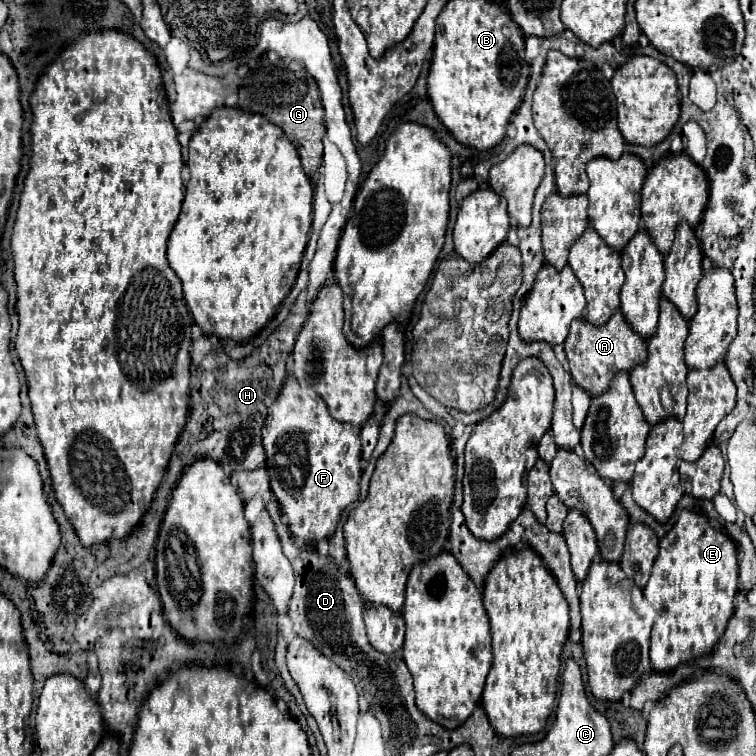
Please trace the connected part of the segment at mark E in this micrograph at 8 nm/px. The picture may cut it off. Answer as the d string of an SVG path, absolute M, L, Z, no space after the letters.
M682 510L672 530L660 540L660 554L654 562L650 580L644 588L648 602L656 604L660 614L652 628L650 638L650 662L656 672L670 672L680 662L704 656L722 638L726 624L734 612L734 596L738 592L738 562L736 546L722 528L712 528L710 520L702 514Z

